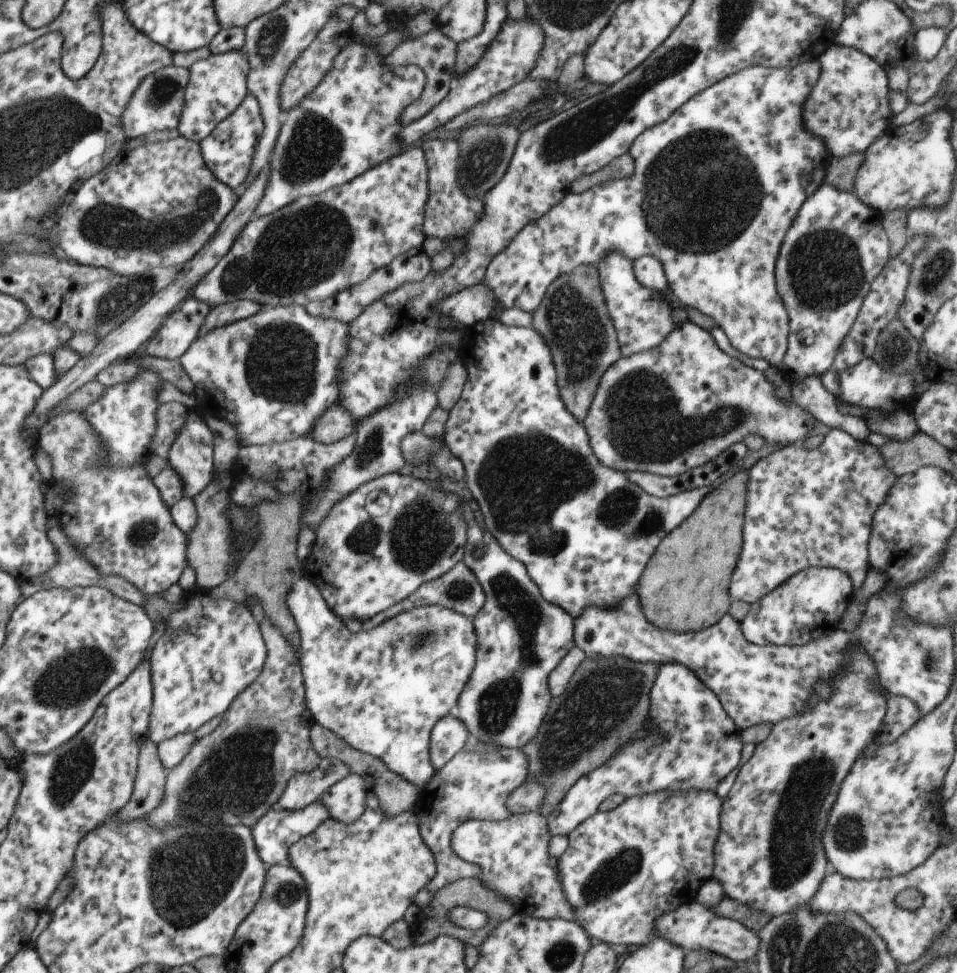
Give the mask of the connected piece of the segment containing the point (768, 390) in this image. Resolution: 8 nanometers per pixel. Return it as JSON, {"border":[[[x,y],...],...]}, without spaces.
{"border":[[[687,321],[674,328],[656,348],[626,358],[621,356],[604,372],[583,426],[594,455],[607,468],[672,477],[712,462],[726,448],[742,443],[750,434],[758,434],[769,444],[780,442],[783,448],[800,445],[811,432],[818,431],[816,422],[794,400],[776,398],[776,386],[772,386],[772,380],[764,372],[729,356],[717,348],[710,332]]]}

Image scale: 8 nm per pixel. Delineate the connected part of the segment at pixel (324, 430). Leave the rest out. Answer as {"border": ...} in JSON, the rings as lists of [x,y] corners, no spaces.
{"border":[[[336,404],[326,412],[320,422],[316,422],[310,438],[323,444],[336,443],[338,440],[350,436],[356,430],[356,426],[352,416],[342,406]]]}

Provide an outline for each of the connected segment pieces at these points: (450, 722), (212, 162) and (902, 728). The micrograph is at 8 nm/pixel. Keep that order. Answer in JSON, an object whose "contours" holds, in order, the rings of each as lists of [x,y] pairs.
{"contours":[[[[455,711],[444,716],[431,731],[430,762],[434,770],[443,768],[458,752],[466,749],[467,741],[471,739],[466,724],[456,718]]],[[[246,96],[231,116],[222,120],[212,130],[210,136],[206,136],[202,142],[199,142],[200,149],[203,150],[203,158],[210,166],[211,172],[228,188],[236,191],[241,191],[244,188],[248,174],[250,174],[252,160],[254,160],[256,144],[258,144],[262,134],[264,134],[264,120],[262,119],[260,104],[254,96]]],[[[891,694],[888,699],[886,716],[874,736],[874,744],[886,746],[900,739],[922,716],[916,704],[908,697]]]]}

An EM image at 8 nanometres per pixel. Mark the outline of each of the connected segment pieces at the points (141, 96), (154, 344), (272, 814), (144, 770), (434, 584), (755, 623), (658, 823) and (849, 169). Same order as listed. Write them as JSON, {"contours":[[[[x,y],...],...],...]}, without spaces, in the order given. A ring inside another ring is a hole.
{"contours":[[[[165,66],[152,72],[132,94],[131,103],[120,118],[120,128],[127,138],[138,137],[157,130],[174,130],[179,127],[186,103],[186,90],[190,86],[191,72],[186,68]]],[[[194,298],[187,299],[165,319],[163,326],[143,347],[143,353],[160,359],[179,360],[188,351],[212,308]]],[[[314,800],[314,802],[310,802],[308,806],[304,806],[304,808],[300,808],[300,810],[294,810],[294,812],[282,810],[282,808],[278,806],[271,809],[259,823],[252,827],[256,849],[264,865],[268,868],[275,865],[290,865],[288,850],[290,850],[292,844],[295,844],[300,838],[314,832],[322,822],[328,819],[330,819],[330,812],[328,812],[328,808],[322,804],[322,800]]],[[[147,740],[140,747],[139,772],[135,779],[134,795],[131,801],[116,815],[120,822],[136,820],[150,814],[164,800],[167,791],[167,775],[169,771],[160,761],[159,746]]],[[[461,561],[459,564],[456,564],[454,568],[448,570],[443,576],[422,584],[418,590],[412,592],[405,600],[376,614],[376,616],[369,621],[369,625],[382,624],[384,620],[389,620],[402,612],[408,612],[408,610],[412,610],[412,608],[417,608],[418,606],[426,606],[426,604],[440,604],[440,606],[450,608],[450,610],[454,610],[454,612],[458,612],[458,614],[464,614],[464,616],[468,616],[468,618],[474,618],[476,614],[480,612],[485,602],[486,594],[484,590],[482,590],[482,586],[480,586],[478,578],[476,578],[474,572],[469,570],[468,566]]],[[[810,566],[754,602],[741,622],[742,634],[748,642],[759,646],[804,645],[837,630],[844,610],[853,600],[852,582],[846,572]]],[[[696,788],[686,789],[681,792],[674,792],[674,790],[660,790],[659,792],[652,792],[651,794],[637,794],[631,798],[625,798],[624,803],[620,804],[610,812],[598,812],[588,820],[584,820],[580,826],[576,826],[574,830],[568,834],[568,848],[566,852],[557,859],[558,864],[558,880],[562,884],[562,892],[568,900],[568,906],[572,906],[574,910],[574,921],[579,923],[586,934],[590,936],[593,943],[617,944],[620,946],[642,946],[652,941],[654,934],[654,920],[658,916],[662,916],[664,912],[672,912],[678,906],[686,904],[686,902],[697,901],[698,890],[703,884],[713,878],[715,868],[714,848],[720,836],[720,812],[722,812],[723,801],[717,798],[715,792],[708,792],[708,790],[697,790]]],[[[856,152],[844,158],[833,158],[826,168],[825,182],[832,184],[838,190],[853,192],[854,180],[856,180],[858,168],[862,166],[864,158],[866,158],[865,152]]]]}

